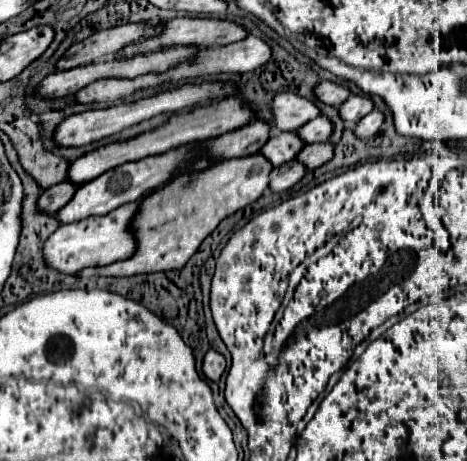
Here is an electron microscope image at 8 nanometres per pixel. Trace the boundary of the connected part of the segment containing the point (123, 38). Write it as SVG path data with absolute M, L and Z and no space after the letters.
M139 22L139 24L117 26L117 28L95 32L93 36L85 38L83 42L73 44L63 54L63 58L55 64L55 68L57 70L71 70L77 66L93 64L93 62L101 60L101 56L115 56L129 42L133 42L133 38L137 38L137 34L141 34L141 30L147 24L151 24L151 22Z

